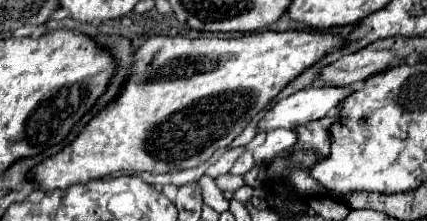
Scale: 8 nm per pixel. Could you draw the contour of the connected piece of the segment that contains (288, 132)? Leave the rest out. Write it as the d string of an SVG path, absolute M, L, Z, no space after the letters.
M276 129L266 133L266 141L252 151L256 165L268 165L276 155L286 149L292 149L298 143L298 135L294 129Z

